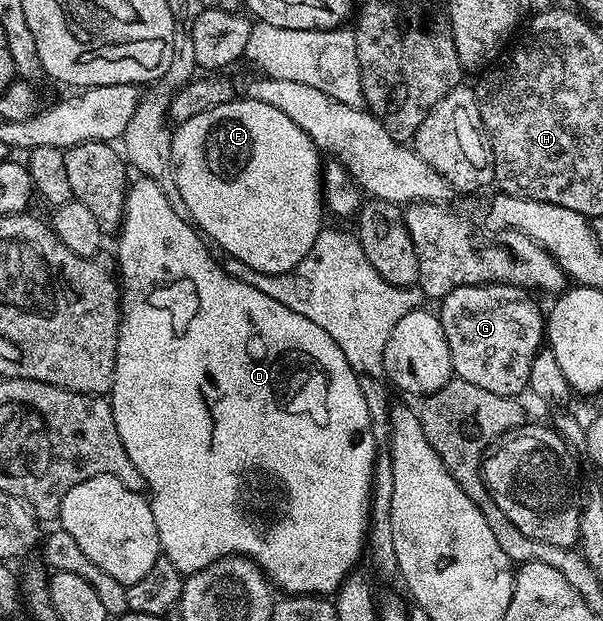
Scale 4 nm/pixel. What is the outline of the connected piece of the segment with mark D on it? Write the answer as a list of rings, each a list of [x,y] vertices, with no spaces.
[[[149,178],[138,179],[142,180],[136,181],[135,184],[133,181],[129,185],[126,194],[126,213],[122,219],[121,229],[116,236],[118,239],[118,268],[116,264],[116,272],[120,277],[120,323],[118,326],[118,345],[116,346],[114,384],[110,387],[108,399],[112,406],[112,414],[116,418],[116,430],[120,430],[120,442],[124,442],[124,450],[128,450],[128,458],[132,458],[132,466],[136,466],[136,470],[140,470],[140,474],[146,483],[145,491],[148,493],[152,518],[156,518],[156,530],[162,547],[161,555],[168,557],[172,566],[176,566],[176,570],[183,574],[204,570],[212,562],[222,560],[225,556],[245,556],[246,559],[253,560],[266,573],[266,579],[275,589],[281,590],[283,588],[283,593],[291,596],[329,597],[331,594],[337,593],[338,587],[346,581],[347,576],[355,571],[354,563],[361,556],[363,559],[364,545],[367,543],[371,489],[376,473],[374,459],[378,456],[378,444],[374,441],[373,430],[370,429],[370,404],[366,401],[365,394],[362,393],[361,382],[363,383],[363,381],[360,379],[359,373],[354,372],[352,366],[348,366],[348,358],[344,358],[344,350],[340,350],[340,346],[336,346],[336,342],[332,342],[332,338],[328,338],[328,333],[325,330],[320,330],[320,326],[316,326],[316,322],[304,318],[304,314],[296,314],[296,310],[288,310],[288,306],[284,306],[284,302],[276,302],[276,298],[268,298],[268,294],[264,294],[264,290],[256,290],[252,286],[248,286],[248,282],[238,280],[225,271],[223,265],[219,261],[217,264],[214,261],[213,254],[206,249],[207,241],[200,235],[199,229],[190,220],[180,218],[180,214],[176,214],[172,210],[172,206],[168,206],[168,198],[164,194],[164,190],[160,190],[160,186]]]

